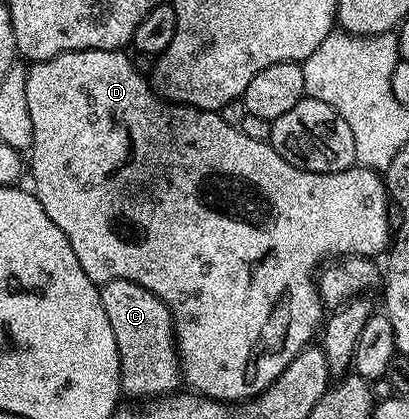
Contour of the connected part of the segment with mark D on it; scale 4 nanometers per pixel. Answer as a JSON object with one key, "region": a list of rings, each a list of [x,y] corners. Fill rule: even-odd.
{"region":[[[117,49],[68,51],[47,61],[35,61],[27,68],[24,95],[27,96],[27,115],[32,119],[32,143],[28,150],[28,177],[34,180],[34,185],[32,184],[34,198],[40,203],[40,207],[44,207],[44,212],[48,214],[48,219],[52,219],[52,223],[56,223],[56,227],[60,227],[60,231],[64,231],[64,239],[68,239],[68,243],[72,243],[72,251],[76,254],[76,259],[80,259],[80,267],[84,267],[84,275],[95,278],[102,283],[112,279],[128,279],[148,291],[152,291],[152,295],[156,295],[170,308],[170,317],[174,320],[174,343],[178,346],[180,373],[184,378],[185,384],[187,381],[190,384],[187,386],[193,392],[204,397],[210,397],[213,401],[225,401],[227,403],[241,403],[247,399],[257,398],[259,393],[263,393],[278,378],[280,371],[284,371],[284,367],[288,367],[288,363],[292,363],[292,359],[296,359],[296,355],[300,355],[300,351],[313,342],[310,341],[313,337],[315,340],[316,334],[323,324],[324,306],[322,300],[318,298],[316,284],[316,270],[319,266],[327,259],[341,259],[349,256],[374,259],[377,258],[377,253],[385,254],[387,252],[388,246],[392,241],[392,221],[390,225],[392,202],[390,194],[386,192],[386,182],[375,170],[361,167],[345,169],[339,173],[313,173],[312,171],[304,171],[300,167],[292,167],[292,163],[288,163],[288,159],[280,159],[280,155],[270,146],[269,141],[248,138],[247,135],[241,132],[237,124],[232,123],[232,125],[229,125],[222,118],[223,114],[221,112],[179,107],[177,104],[159,97],[154,92],[149,80],[140,71],[136,71],[133,60],[129,56],[125,57],[126,55],[125,52]]]}

